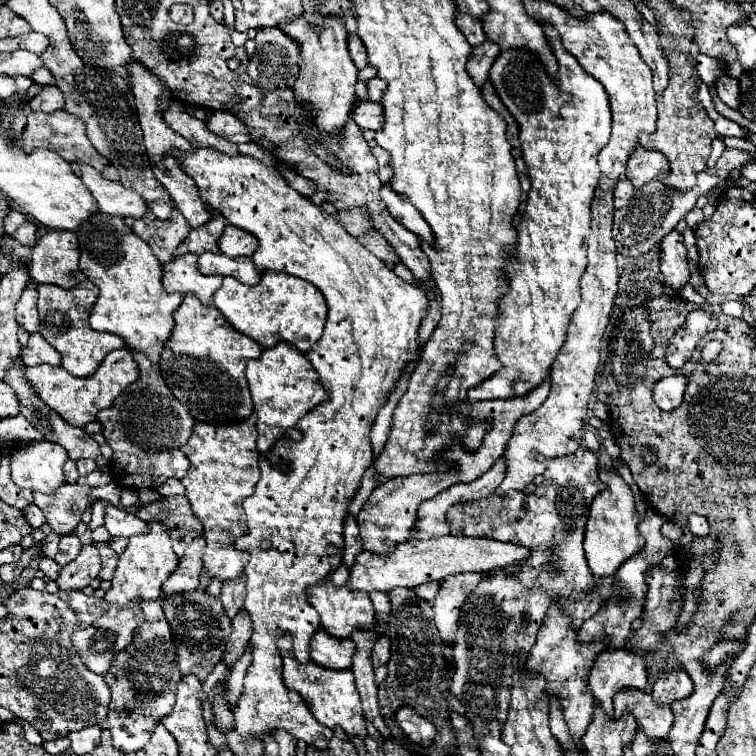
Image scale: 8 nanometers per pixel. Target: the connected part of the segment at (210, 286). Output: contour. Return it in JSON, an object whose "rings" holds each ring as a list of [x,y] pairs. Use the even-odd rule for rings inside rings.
{"rings":[[[182,254],[172,258],[162,266],[162,284],[166,292],[182,292],[196,294],[200,302],[212,304],[212,294],[220,288],[220,276],[204,276],[196,270],[196,254]]]}

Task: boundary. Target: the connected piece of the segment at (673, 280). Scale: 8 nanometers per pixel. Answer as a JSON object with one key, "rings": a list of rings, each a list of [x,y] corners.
{"rings":[[[672,230],[660,240],[660,270],[666,276],[666,286],[680,290],[688,282],[688,262],[686,262],[686,246],[682,234]]]}

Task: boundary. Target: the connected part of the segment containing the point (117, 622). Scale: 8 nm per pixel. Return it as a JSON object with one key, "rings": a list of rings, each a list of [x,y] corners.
{"rings":[[[152,520],[148,522],[148,534],[138,534],[128,540],[126,550],[120,554],[118,568],[112,576],[112,588],[106,592],[104,600],[108,602],[106,616],[84,630],[74,634],[72,642],[76,652],[82,656],[82,662],[96,674],[106,674],[110,660],[116,652],[124,650],[128,642],[132,642],[132,634],[140,624],[140,602],[142,600],[158,600],[162,594],[162,582],[172,574],[178,566],[178,556],[172,550],[168,530],[162,522]]]}

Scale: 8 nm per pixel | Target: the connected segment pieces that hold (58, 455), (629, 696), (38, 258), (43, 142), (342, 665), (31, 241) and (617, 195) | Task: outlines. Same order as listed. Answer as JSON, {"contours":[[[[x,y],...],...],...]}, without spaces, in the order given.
{"contours":[[[[18,442],[10,446],[10,476],[16,486],[52,492],[64,484],[64,450],[50,442]]],[[[622,690],[614,698],[614,718],[620,718],[624,712],[636,718],[638,728],[648,736],[652,744],[666,742],[674,720],[670,706],[656,706],[652,696],[644,694],[642,690]]],[[[50,230],[32,248],[30,274],[38,284],[72,288],[86,280],[78,268],[78,240],[74,232]]],[[[56,110],[56,112],[50,112],[50,114],[44,114],[44,112],[32,112],[28,116],[28,126],[22,134],[24,138],[24,150],[32,152],[36,148],[48,148],[48,150],[54,150],[58,152],[62,158],[66,158],[68,162],[78,162],[78,164],[88,164],[96,170],[102,170],[108,160],[104,156],[100,156],[96,152],[96,148],[88,142],[88,136],[86,136],[86,126],[80,118],[68,114],[66,110]]],[[[322,628],[314,634],[310,642],[310,658],[330,670],[346,670],[352,666],[354,656],[354,642],[352,638],[332,638]]],[[[24,222],[22,226],[16,228],[14,234],[10,234],[16,242],[24,244],[24,246],[34,246],[36,244],[36,224],[34,222]]],[[[622,176],[622,178],[618,180],[616,188],[614,188],[614,208],[616,208],[616,210],[622,208],[622,206],[628,204],[632,198],[634,198],[634,186],[632,186],[632,182],[630,182],[626,176]]]]}

